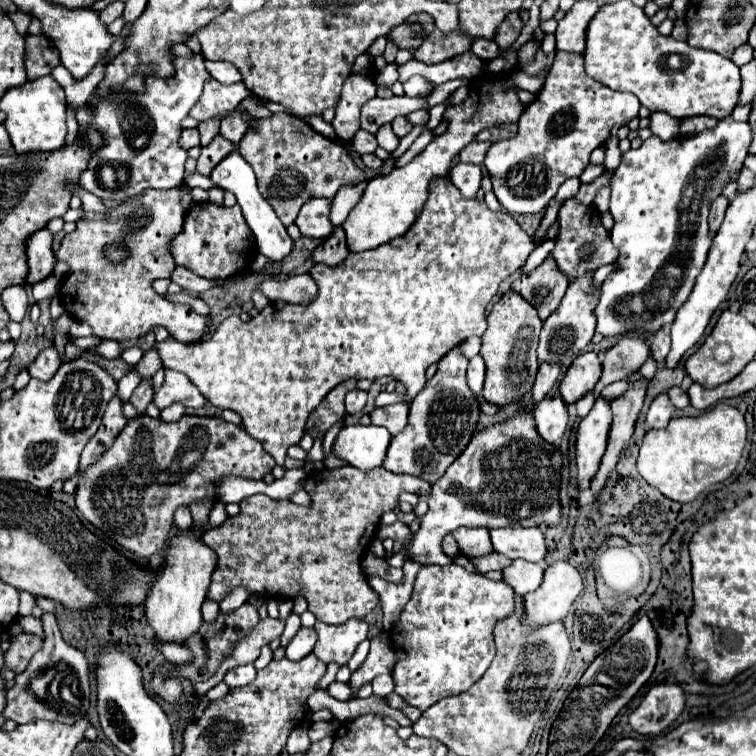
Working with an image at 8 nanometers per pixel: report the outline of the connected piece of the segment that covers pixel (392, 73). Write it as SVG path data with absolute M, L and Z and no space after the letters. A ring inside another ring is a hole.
M393 62L393 64L387 64L385 70L381 70L381 72L377 74L375 82L377 82L379 86L383 86L383 88L389 88L393 82L397 82L397 78L399 78L399 74L397 74L397 64Z

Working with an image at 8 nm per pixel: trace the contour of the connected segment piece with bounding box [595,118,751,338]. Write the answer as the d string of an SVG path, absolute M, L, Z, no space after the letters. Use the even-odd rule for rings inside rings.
M733 118L719 120L715 128L703 130L701 134L689 138L659 140L651 136L641 148L623 154L621 166L611 178L611 214L615 226L611 230L611 240L619 248L617 270L609 274L601 288L601 298L595 308L597 332L605 338L621 336L623 332L645 332L645 338L655 334L661 326L673 322L677 310L689 298L695 278L703 270L707 252L711 248L711 236L707 226L709 206L731 182L743 166L751 144L751 126L747 122L735 122Z

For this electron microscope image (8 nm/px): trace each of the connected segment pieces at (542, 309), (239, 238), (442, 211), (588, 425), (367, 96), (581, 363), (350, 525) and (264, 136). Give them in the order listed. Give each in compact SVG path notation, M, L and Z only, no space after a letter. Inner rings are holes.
M547 256L541 266L515 280L511 284L511 290L515 290L527 302L531 302L537 308L539 318L545 320L561 304L567 284L569 280L563 276L563 272L559 272L555 260Z
M195 204L185 214L183 230L171 242L171 252L175 256L175 264L189 268L201 278L209 280L225 280L233 274L247 270L249 262L255 258L255 238L249 224L243 220L243 212L239 206L225 208L215 204Z
M447 176L443 178L437 178L429 184L429 198L427 198L427 204L423 206L421 214L417 216L417 220L413 222L413 226L407 230L407 234L375 248L375 250L369 250L369 252L359 252L359 254L349 254L347 260L339 266L325 266L325 264L315 264L309 274L311 278L315 280L317 288L319 288L319 294L317 298L307 304L307 306L301 306L301 304L287 304L287 302L269 302L255 318L251 318L249 322L241 322L239 316L229 316L223 320L223 324L219 324L219 328L213 332L213 336L207 340L201 340L201 342L195 342L195 344L181 344L173 338L167 338L163 342L155 342L153 348L159 352L161 356L161 362L165 368L169 370L177 370L177 372L183 372L189 376L189 380L199 388L199 392L217 408L225 410L233 410L237 412L241 418L243 418L243 426L247 430L249 436L253 436L255 440L259 440L265 448L265 452L269 452L279 466L283 466L285 462L285 456L287 456L287 448L289 446L297 446L305 434L305 422L309 418L309 414L313 412L313 408L325 398L325 394L329 394L337 384L353 378L353 380L375 380L375 378L381 378L381 376L391 376L395 378L397 382L403 382L405 384L405 396L407 396L407 402L411 402L419 390L425 386L427 378L425 378L425 370L429 364L433 362L439 362L451 348L459 346L463 340L467 340L469 336L483 336L485 328L487 328L487 320L485 320L485 308L487 304L491 302L491 298L495 296L499 284L513 272L517 272L525 260L529 258L529 254L535 250L535 242L533 238L521 230L521 226L517 224L517 220L505 212L505 210L499 210L499 212L491 212L483 200L479 198L463 198L463 194L449 182Z
M597 400L593 410L579 422L575 436L575 464L577 464L577 490L587 490L595 478L601 458L605 454L607 436L611 428L611 400Z
M351 74L345 84L341 98L335 106L335 118L333 128L337 132L337 138L353 138L359 130L359 112L361 106L375 96L375 82L371 76L359 76Z
M585 352L579 354L573 364L569 366L565 378L561 380L561 396L567 404L577 402L579 398L583 398L587 392L591 392L595 388L595 384L599 382L601 376L601 360L595 352Z
M343 466L335 470L325 468L315 471L307 478L306 491L312 499L311 506L299 506L291 500L273 500L265 494L249 496L239 504L239 516L227 518L219 528L211 528L203 534L203 542L211 546L219 556L219 566L213 572L213 580L207 592L211 600L223 600L223 596L229 594L235 586L247 586L251 594L265 594L275 598L303 596L309 604L309 612L327 624L343 624L349 618L365 618L379 604L377 592L369 586L367 576L361 570L361 556L375 538L381 514L393 510L399 504L399 494L413 492L427 496L431 486L425 480L407 474L393 474L385 468L363 472L351 466Z
M275 114L267 120L255 120L253 128L239 142L239 154L253 168L261 196L273 206L285 226L295 222L297 212L307 200L333 200L341 186L367 180L365 172L355 166L347 146L317 134L303 120L289 114Z

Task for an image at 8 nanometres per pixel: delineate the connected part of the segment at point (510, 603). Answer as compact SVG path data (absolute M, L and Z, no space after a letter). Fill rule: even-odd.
M451 562L447 566L423 566L415 578L411 600L389 640L397 656L393 670L395 692L411 706L425 712L441 698L471 688L489 668L495 656L493 628L515 610L515 592L507 582L491 580Z

